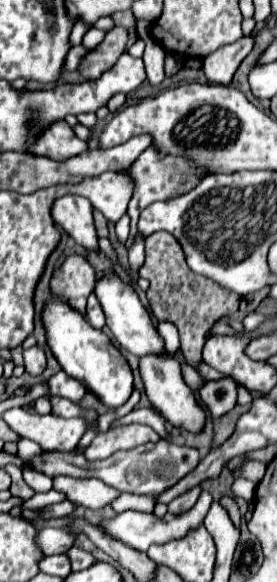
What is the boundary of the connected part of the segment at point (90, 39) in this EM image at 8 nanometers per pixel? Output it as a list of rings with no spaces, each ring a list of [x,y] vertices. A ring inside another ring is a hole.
[[[92,27],[92,29],[84,35],[84,41],[82,41],[82,43],[88,45],[88,47],[96,47],[96,45],[100,45],[100,41],[104,39],[104,35],[106,35],[106,31]]]

